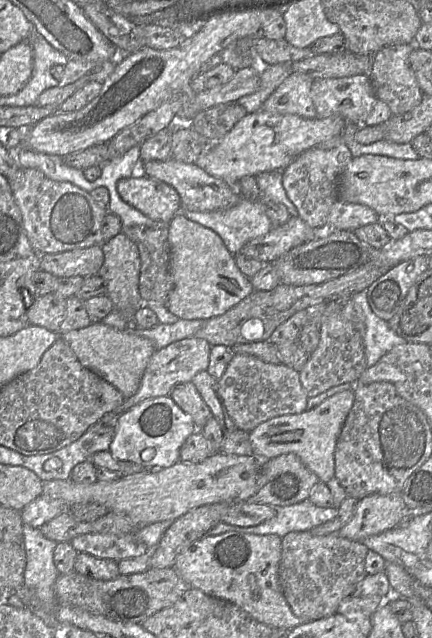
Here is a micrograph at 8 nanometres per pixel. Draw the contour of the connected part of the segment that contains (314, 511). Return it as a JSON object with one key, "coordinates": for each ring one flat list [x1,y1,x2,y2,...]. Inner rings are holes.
{"coordinates":[[309,499,296,504,275,508,275,516,261,524,240,527,221,522,215,525,208,532,208,535,235,531,257,535,276,534,282,538,290,532,310,531,314,527,331,521,338,513,335,507,321,508,311,503]]}

